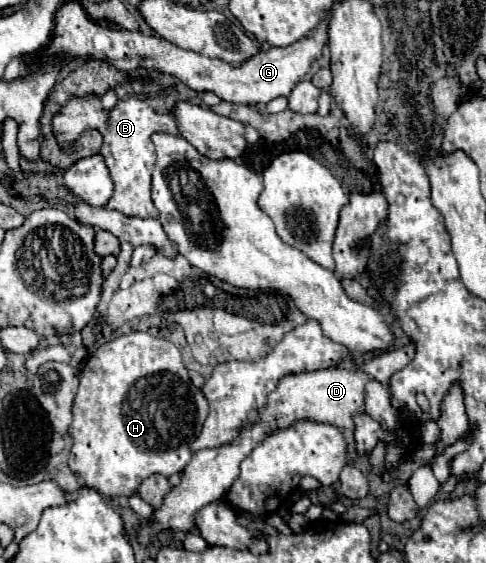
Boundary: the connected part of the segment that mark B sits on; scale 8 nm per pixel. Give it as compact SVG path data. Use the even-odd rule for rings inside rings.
M86 95L86 97L72 97L52 117L52 131L62 149L70 149L82 137L82 133L88 129L96 129L104 137L98 153L104 157L104 163L114 181L114 195L106 203L106 209L120 211L128 217L156 219L158 211L150 197L152 171L154 171L154 163L156 163L152 135L154 133L180 135L174 111L158 113L150 107L148 99L136 97L136 95L118 101L114 109L106 111L100 103L100 95Z

